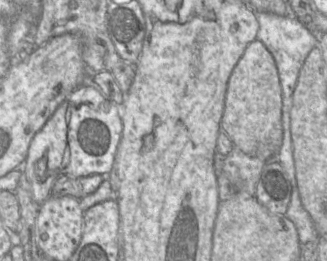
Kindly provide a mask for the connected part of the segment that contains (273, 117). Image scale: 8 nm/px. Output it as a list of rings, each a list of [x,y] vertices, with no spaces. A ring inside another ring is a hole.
[[[257,39],[246,47],[229,77],[220,128],[243,153],[264,162],[276,159],[283,138],[282,90],[275,60]]]

